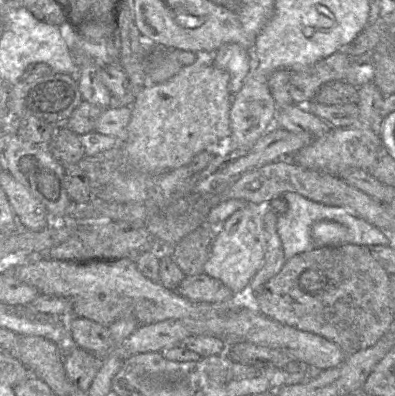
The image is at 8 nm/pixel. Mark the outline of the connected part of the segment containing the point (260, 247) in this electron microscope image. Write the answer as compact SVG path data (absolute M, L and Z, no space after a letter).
M247 203L217 228L210 244L209 258L204 264L203 274L220 280L237 298L242 298L252 277L263 263L267 241L262 206Z

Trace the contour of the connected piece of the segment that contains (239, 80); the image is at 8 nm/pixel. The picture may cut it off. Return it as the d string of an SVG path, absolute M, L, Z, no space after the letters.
M225 44L214 53L213 64L228 72L229 90L236 95L247 77L253 56L253 50L246 49L239 44Z

